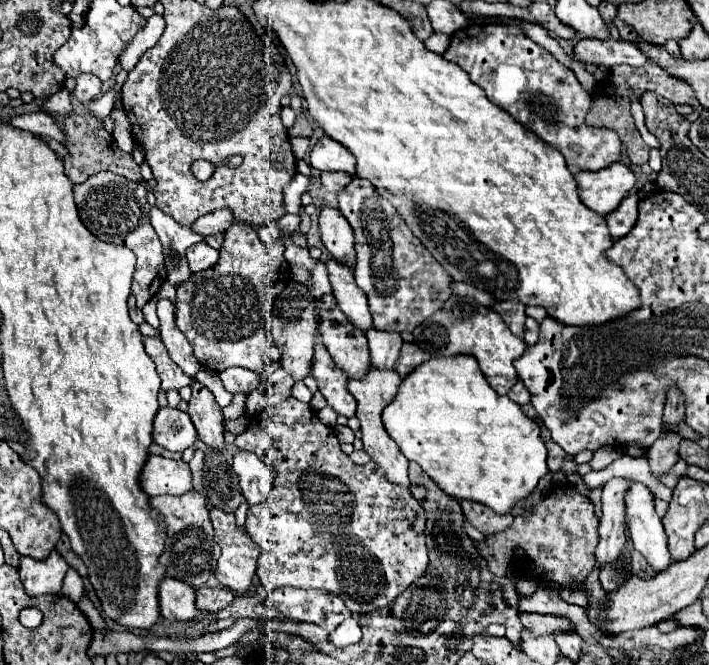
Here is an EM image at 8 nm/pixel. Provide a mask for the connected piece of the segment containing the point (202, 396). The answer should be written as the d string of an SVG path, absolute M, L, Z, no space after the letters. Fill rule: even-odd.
M198 381L192 383L192 399L190 399L188 413L194 421L198 437L208 447L222 451L226 447L222 409L214 401L214 395L204 385L200 385Z

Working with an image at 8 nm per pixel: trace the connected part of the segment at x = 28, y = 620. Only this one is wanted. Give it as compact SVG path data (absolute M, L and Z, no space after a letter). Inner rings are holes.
M24 608L19 614L19 620L26 628L34 629L40 625L43 615L36 608Z

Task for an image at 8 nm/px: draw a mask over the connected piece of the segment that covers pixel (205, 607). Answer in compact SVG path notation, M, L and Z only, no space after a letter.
M202 587L196 591L196 607L202 611L210 611L216 613L220 609L224 609L226 605L230 605L234 599L234 593L226 587Z

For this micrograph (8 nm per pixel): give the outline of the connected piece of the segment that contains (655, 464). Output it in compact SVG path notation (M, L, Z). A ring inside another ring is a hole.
M668 433L662 435L650 449L648 449L648 463L654 479L662 479L666 471L678 461L678 445L682 437L678 433Z

